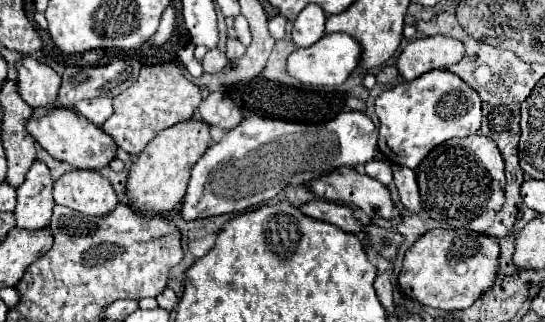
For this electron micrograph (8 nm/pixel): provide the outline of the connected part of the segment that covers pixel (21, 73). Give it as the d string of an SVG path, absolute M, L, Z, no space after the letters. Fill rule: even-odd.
M24 55L16 63L16 73L18 73L18 79L16 79L18 93L30 107L56 105L56 95L60 89L60 75L52 67Z

